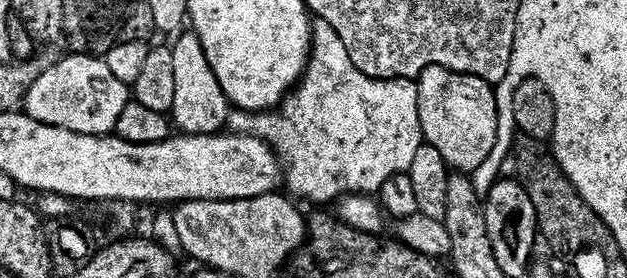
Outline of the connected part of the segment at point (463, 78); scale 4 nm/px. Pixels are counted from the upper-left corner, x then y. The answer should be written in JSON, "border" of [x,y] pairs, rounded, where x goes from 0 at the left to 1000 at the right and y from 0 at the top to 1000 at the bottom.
{"border":[[[683,241],[668,273],[668,338],[673,446],[686,475],[697,471],[702,525],[713,536],[715,583],[724,586],[730,619],[753,622],[777,579],[796,478],[794,331],[781,288],[719,241]]]}

